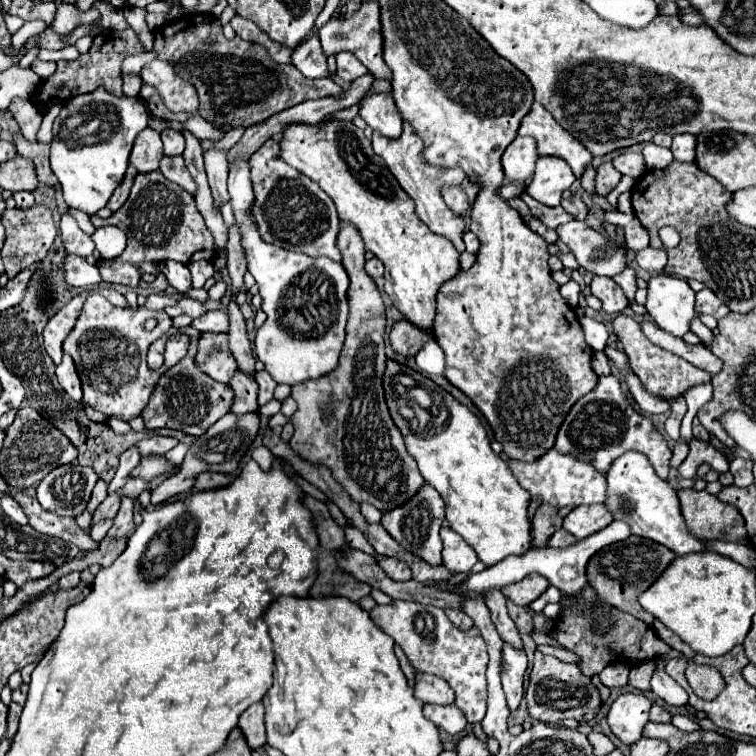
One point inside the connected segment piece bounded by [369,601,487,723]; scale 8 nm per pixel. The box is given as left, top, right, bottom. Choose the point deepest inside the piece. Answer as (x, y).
(460, 657)

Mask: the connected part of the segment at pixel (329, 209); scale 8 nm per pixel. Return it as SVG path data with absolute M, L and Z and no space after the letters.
M273 139L265 141L259 151L251 155L251 181L255 191L255 223L259 225L265 243L297 251L309 257L329 257L341 261L337 251L339 217L331 197L301 171L293 169L279 155L281 147Z

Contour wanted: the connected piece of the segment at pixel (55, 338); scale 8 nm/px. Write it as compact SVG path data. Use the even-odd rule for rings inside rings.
M79 293L77 297L73 297L63 309L59 309L47 323L45 331L43 331L43 337L45 337L45 351L47 355L53 359L55 365L61 363L61 357L63 357L63 339L67 337L67 333L73 329L79 313L81 313L81 307L85 303L85 293Z

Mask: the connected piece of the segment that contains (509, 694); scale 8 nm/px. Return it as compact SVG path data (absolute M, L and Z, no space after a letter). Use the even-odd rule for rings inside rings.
M503 643L501 647L501 685L503 693L507 697L507 705L511 711L519 707L519 701L523 697L523 673L527 669L527 657L521 649L513 647L511 643Z

